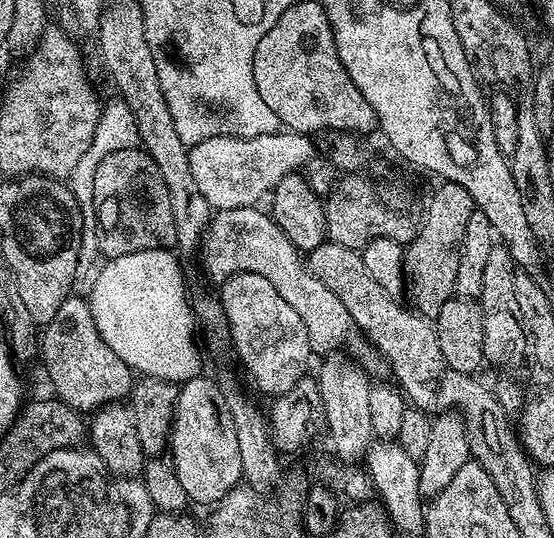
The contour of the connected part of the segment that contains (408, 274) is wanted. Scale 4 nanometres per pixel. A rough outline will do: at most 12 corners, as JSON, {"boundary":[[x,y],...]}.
{"boundary":[[442,182],[405,245],[404,292],[433,317],[455,295],[464,186]]}

